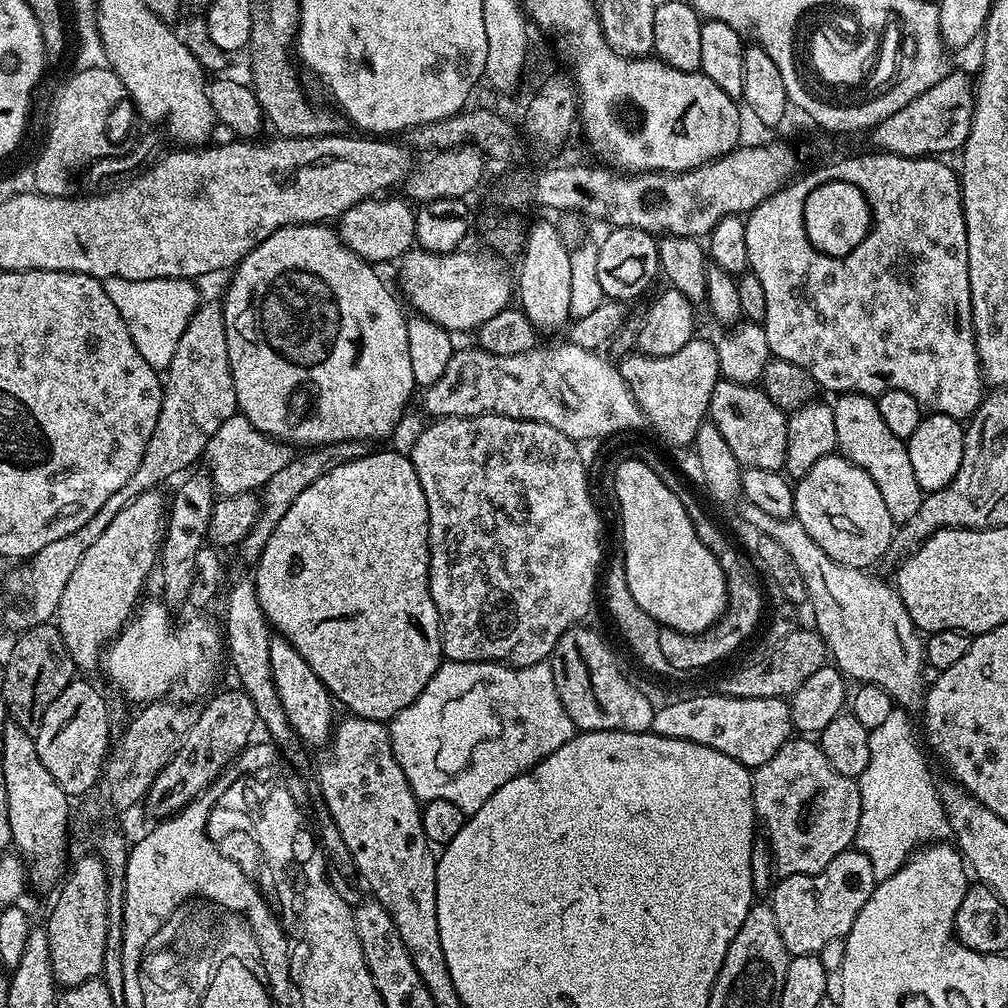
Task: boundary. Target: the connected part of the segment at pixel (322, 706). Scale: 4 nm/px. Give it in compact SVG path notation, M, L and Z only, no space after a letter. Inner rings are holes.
M274 638L270 642L270 674L274 678L278 698L282 698L282 710L286 710L290 726L300 735L305 745L327 745L334 727L334 719L332 720L334 701L328 695L326 686L320 681L318 674L310 670L306 658L302 658L302 654L298 654L298 650L294 650L294 646L290 646L288 640Z

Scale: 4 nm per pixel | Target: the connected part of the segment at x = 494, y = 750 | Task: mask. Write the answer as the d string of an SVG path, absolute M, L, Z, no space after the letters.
M448 660L441 663L434 678L430 678L426 690L422 690L422 694L418 694L418 698L414 702L410 702L410 706L406 706L406 710L402 710L392 717L388 724L388 733L394 750L394 758L398 762L398 766L402 766L402 774L406 774L412 787L412 793L417 800L421 802L429 800L454 802L454 806L458 806L458 810L462 810L465 814L471 814L480 809L482 802L486 802L486 798L490 798L490 794L494 794L494 790L498 790L498 786L506 786L506 782L510 782L510 778L518 778L522 773L531 770L534 765L541 764L547 756L554 754L563 744L570 742L574 735L574 725L570 714L566 714L566 710L562 706L562 698L558 698L558 686L554 686L551 663L545 662L531 664L525 668L513 668L511 664L498 664L487 660L482 662Z

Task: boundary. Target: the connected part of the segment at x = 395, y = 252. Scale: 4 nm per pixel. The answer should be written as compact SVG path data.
M392 195L358 202L338 218L340 243L373 266L381 266L387 260L399 261L416 244L416 213L413 205L399 195Z

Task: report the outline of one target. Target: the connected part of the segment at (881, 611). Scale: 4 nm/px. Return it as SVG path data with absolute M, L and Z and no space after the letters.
M744 502L741 503L740 516L752 528L760 531L761 537L778 542L790 558L794 558L794 566L798 566L798 574L806 582L808 591L807 603L812 604L812 616L816 619L814 623L815 631L820 633L824 640L827 651L830 653L830 660L835 667L844 673L849 681L856 680L860 684L873 684L882 686L886 694L901 709L913 710L920 704L920 675L926 672L926 661L924 659L924 640L918 631L916 623L910 618L906 606L902 602L899 592L891 583L884 580L875 580L871 571L862 568L851 568L842 566L806 534L806 530L796 519L779 520L770 518L766 510L761 510L759 506Z

